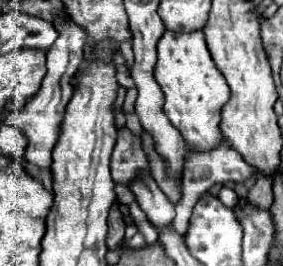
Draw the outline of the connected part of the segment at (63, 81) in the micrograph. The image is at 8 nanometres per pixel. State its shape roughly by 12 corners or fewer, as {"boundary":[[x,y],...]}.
{"boundary":[[59,22],[41,90],[21,114],[25,160],[51,168],[87,34]]}

